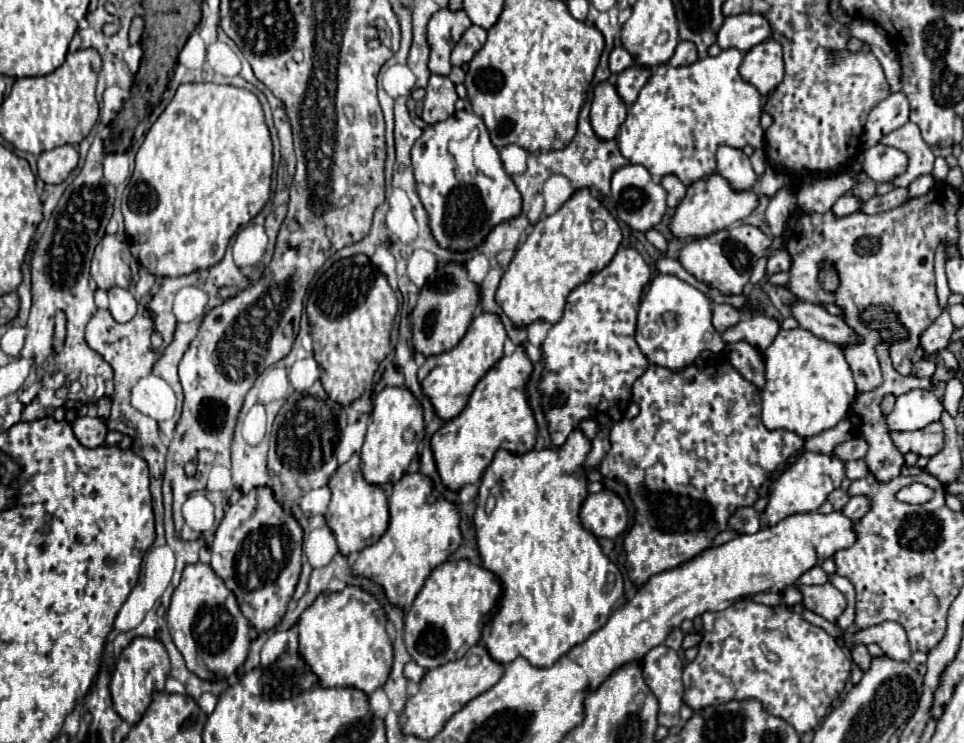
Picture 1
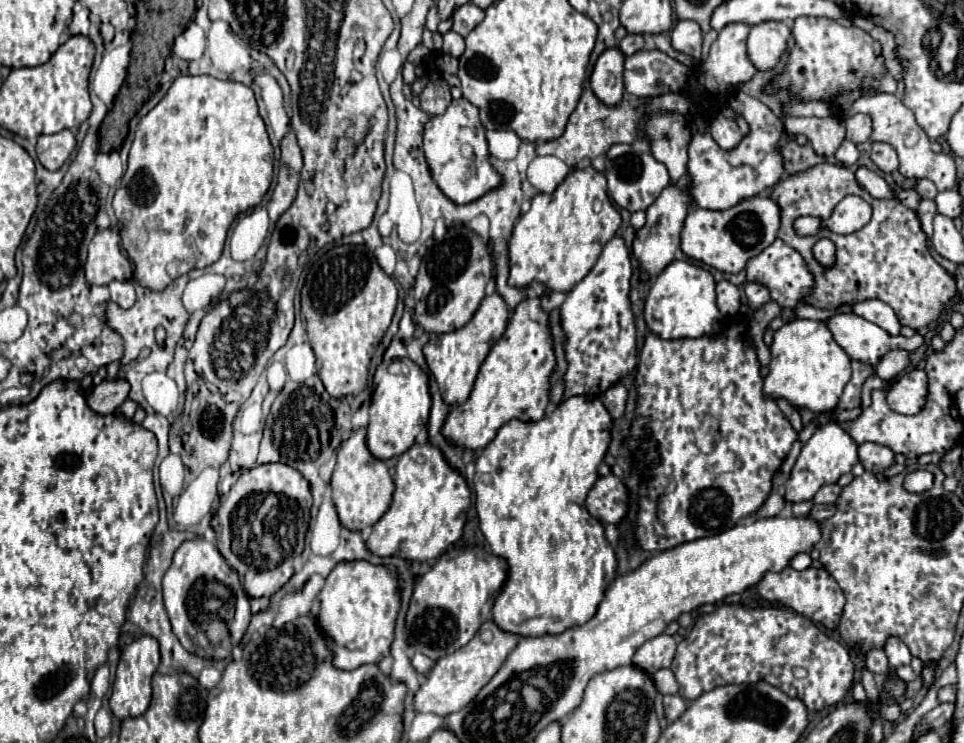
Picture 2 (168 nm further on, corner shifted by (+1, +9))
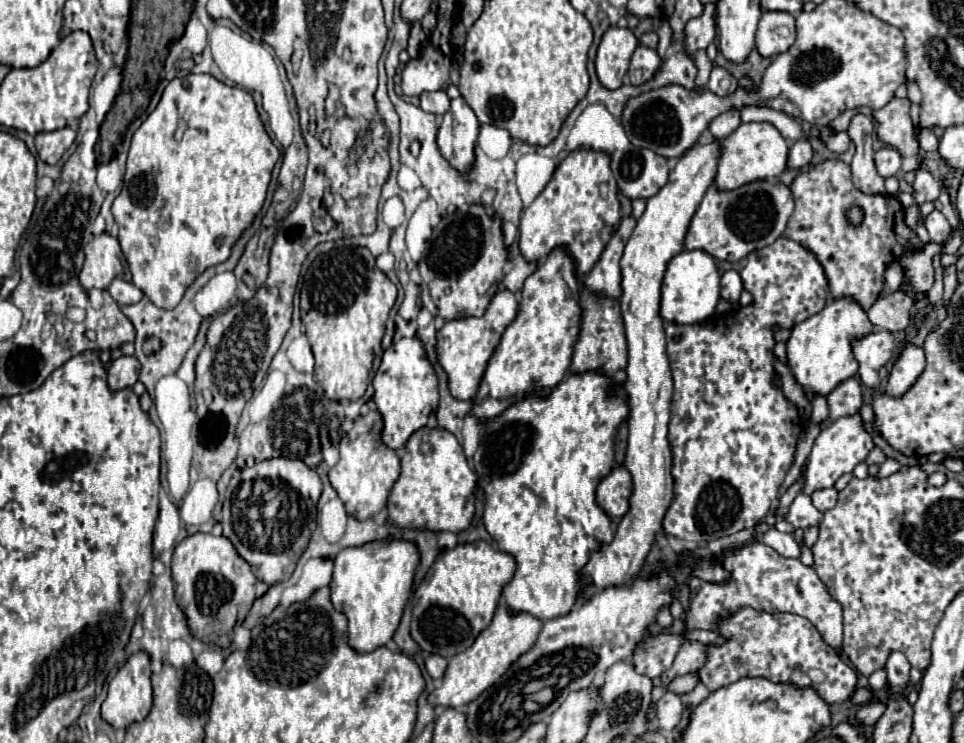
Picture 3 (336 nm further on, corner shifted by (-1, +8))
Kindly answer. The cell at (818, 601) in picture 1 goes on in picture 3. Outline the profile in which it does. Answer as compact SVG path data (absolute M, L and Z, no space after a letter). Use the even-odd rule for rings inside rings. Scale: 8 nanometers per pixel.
M752 542L734 554L718 556L716 562L730 572L730 578L722 584L704 582L696 576L688 578L690 604L686 610L686 628L718 630L718 620L732 616L740 608L754 608L758 612L792 612L810 620L822 634L822 640L832 648L842 644L842 606L826 594L818 574L812 566L804 566L798 558L784 558L774 548Z

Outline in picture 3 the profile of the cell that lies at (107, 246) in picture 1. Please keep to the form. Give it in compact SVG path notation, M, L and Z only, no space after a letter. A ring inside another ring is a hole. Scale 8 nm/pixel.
M108 232L96 236L84 248L84 266L78 276L80 286L84 290L106 290L110 282L118 276L124 276L124 266L120 262L120 246L118 240L112 238Z

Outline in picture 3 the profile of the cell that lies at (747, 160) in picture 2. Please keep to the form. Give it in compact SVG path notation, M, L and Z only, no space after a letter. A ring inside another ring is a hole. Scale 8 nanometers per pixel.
M750 122L740 124L734 134L722 140L722 156L718 162L718 174L716 174L716 186L720 190L734 190L734 186L742 186L742 182L754 182L758 178L774 180L786 170L786 158L788 158L788 144L770 126L768 122Z

